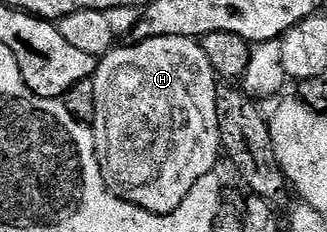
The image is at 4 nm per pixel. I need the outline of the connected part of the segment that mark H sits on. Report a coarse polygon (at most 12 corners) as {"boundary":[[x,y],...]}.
{"boundary":[[199,40],[115,46],[92,76],[117,199],[167,215],[219,166]]}

